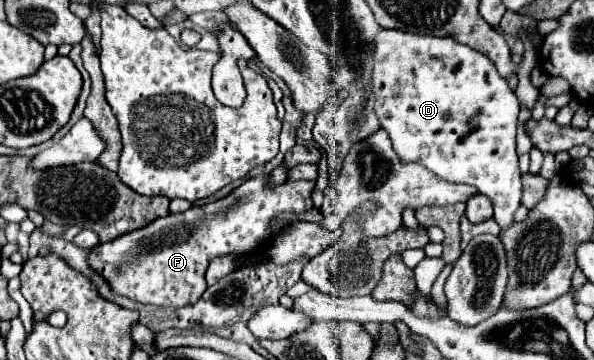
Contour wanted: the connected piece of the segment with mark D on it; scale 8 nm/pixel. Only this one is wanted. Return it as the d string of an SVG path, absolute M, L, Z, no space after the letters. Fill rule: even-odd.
M379 30L373 38L373 92L375 114L387 130L401 162L417 162L447 182L475 186L495 208L501 228L513 224L513 212L521 202L521 172L515 152L515 126L519 100L507 82L497 74L493 62L453 38L411 34L403 30Z

